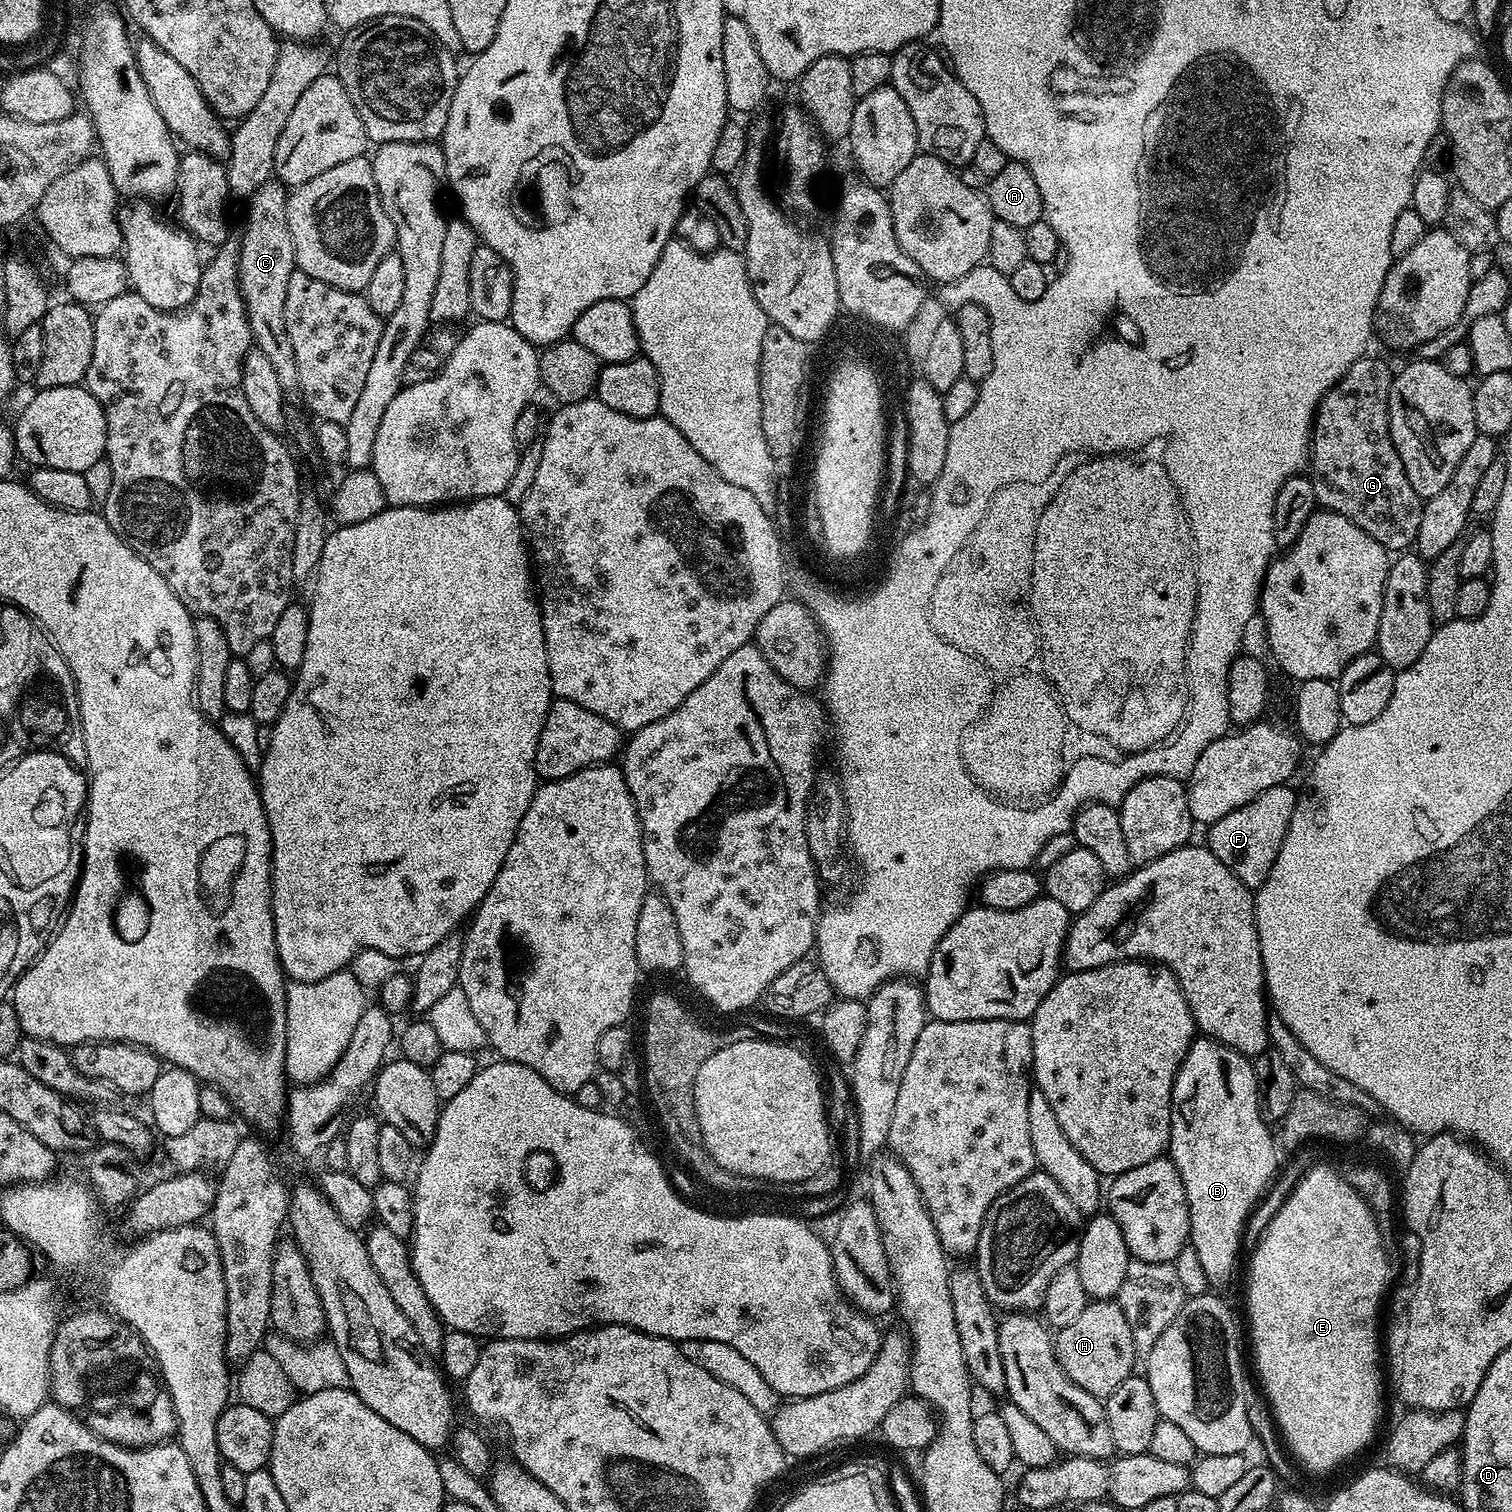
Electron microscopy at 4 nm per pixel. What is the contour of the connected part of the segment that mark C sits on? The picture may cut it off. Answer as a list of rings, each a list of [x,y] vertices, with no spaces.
[[[275,178],[258,186],[258,190],[247,197],[248,209],[244,212],[244,229],[238,235],[240,257],[236,265],[253,345],[262,350],[274,366],[284,393],[292,394],[299,389],[300,379],[298,362],[294,362],[294,345],[290,342],[290,334],[286,334],[286,290],[290,287],[290,274],[297,271],[294,242],[286,226],[287,201],[285,185]]]

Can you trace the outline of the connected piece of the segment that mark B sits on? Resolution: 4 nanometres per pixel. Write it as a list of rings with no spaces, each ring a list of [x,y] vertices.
[[[1193,1040],[1174,1078],[1172,1125],[1166,1152],[1186,1190],[1190,1246],[1198,1250],[1198,1259],[1206,1269],[1209,1285],[1224,1284],[1231,1278],[1240,1256],[1240,1242],[1245,1239],[1248,1218],[1277,1175],[1278,1156],[1274,1152],[1272,1134],[1273,1129],[1269,1121],[1262,1118],[1258,1106],[1258,1082],[1254,1078],[1252,1060],[1216,1040]]]

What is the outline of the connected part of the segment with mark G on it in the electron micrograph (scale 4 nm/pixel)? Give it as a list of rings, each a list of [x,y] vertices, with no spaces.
[[[1365,354],[1355,360],[1343,378],[1321,398],[1316,407],[1316,417],[1312,419],[1310,479],[1317,505],[1321,509],[1342,514],[1342,518],[1350,518],[1354,526],[1366,530],[1366,534],[1387,548],[1389,553],[1400,554],[1415,545],[1424,509],[1422,497],[1416,493],[1414,486],[1410,486],[1402,458],[1398,458],[1398,450],[1394,450],[1394,442],[1390,438],[1388,395],[1393,375],[1393,369],[1388,369],[1386,361]]]

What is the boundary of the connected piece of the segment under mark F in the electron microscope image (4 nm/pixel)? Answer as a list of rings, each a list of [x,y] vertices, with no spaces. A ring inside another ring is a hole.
[[[1279,784],[1258,794],[1254,802],[1246,802],[1246,806],[1226,814],[1226,818],[1218,818],[1218,822],[1214,822],[1207,829],[1207,848],[1247,888],[1255,890],[1262,886],[1262,882],[1266,882],[1278,858],[1278,850],[1282,850],[1282,838],[1286,838],[1297,795],[1297,789],[1292,789],[1288,784]]]

